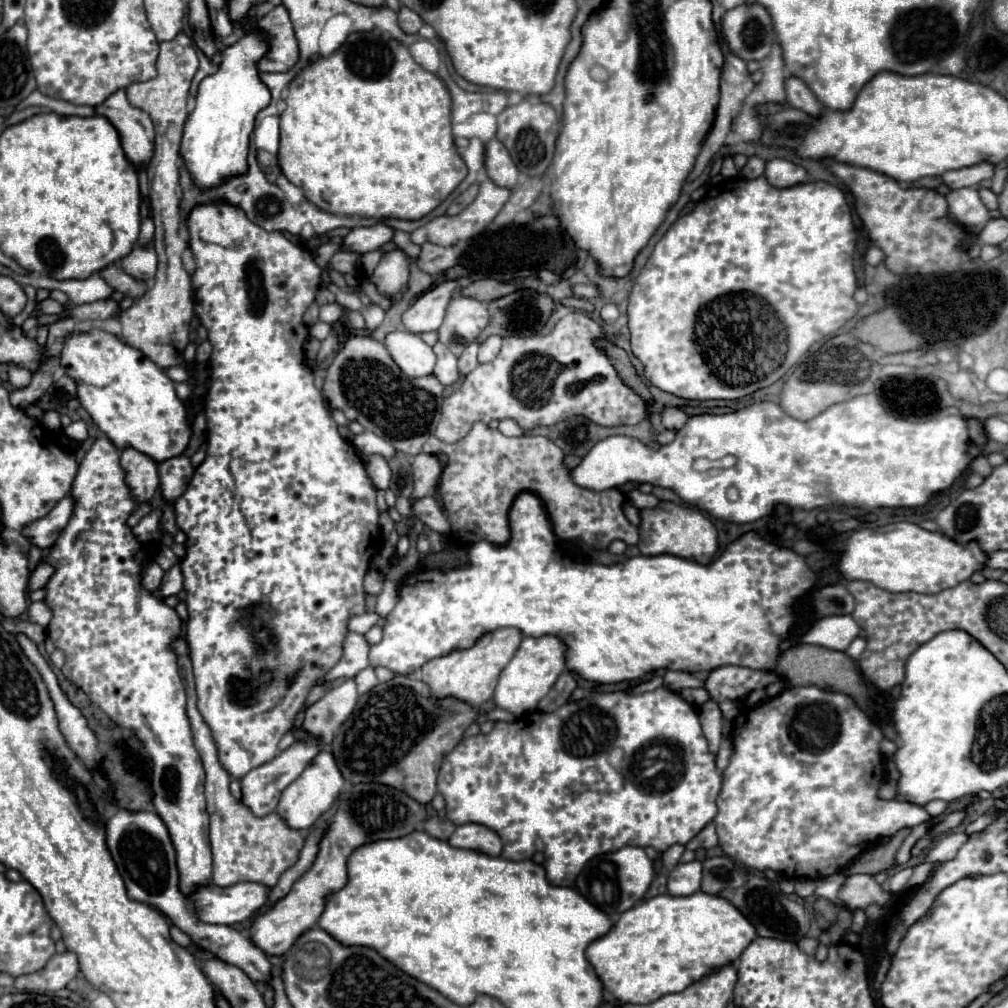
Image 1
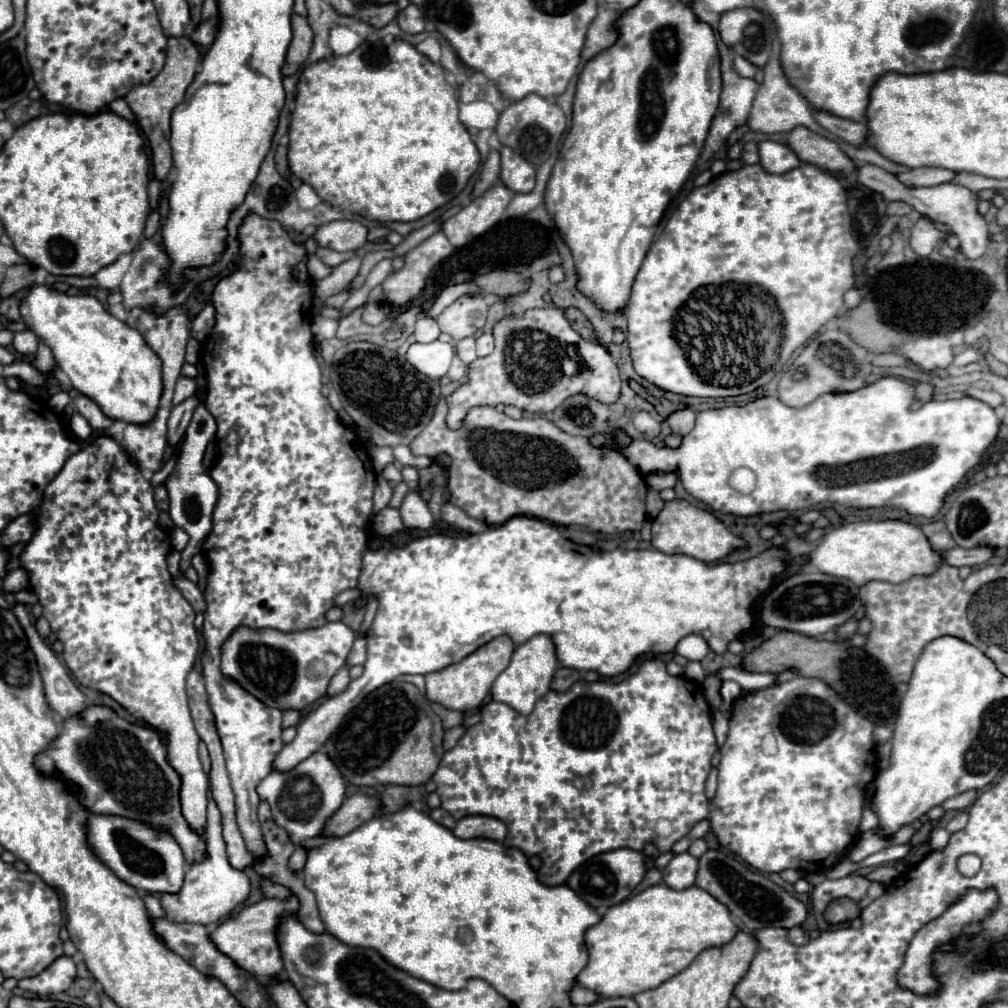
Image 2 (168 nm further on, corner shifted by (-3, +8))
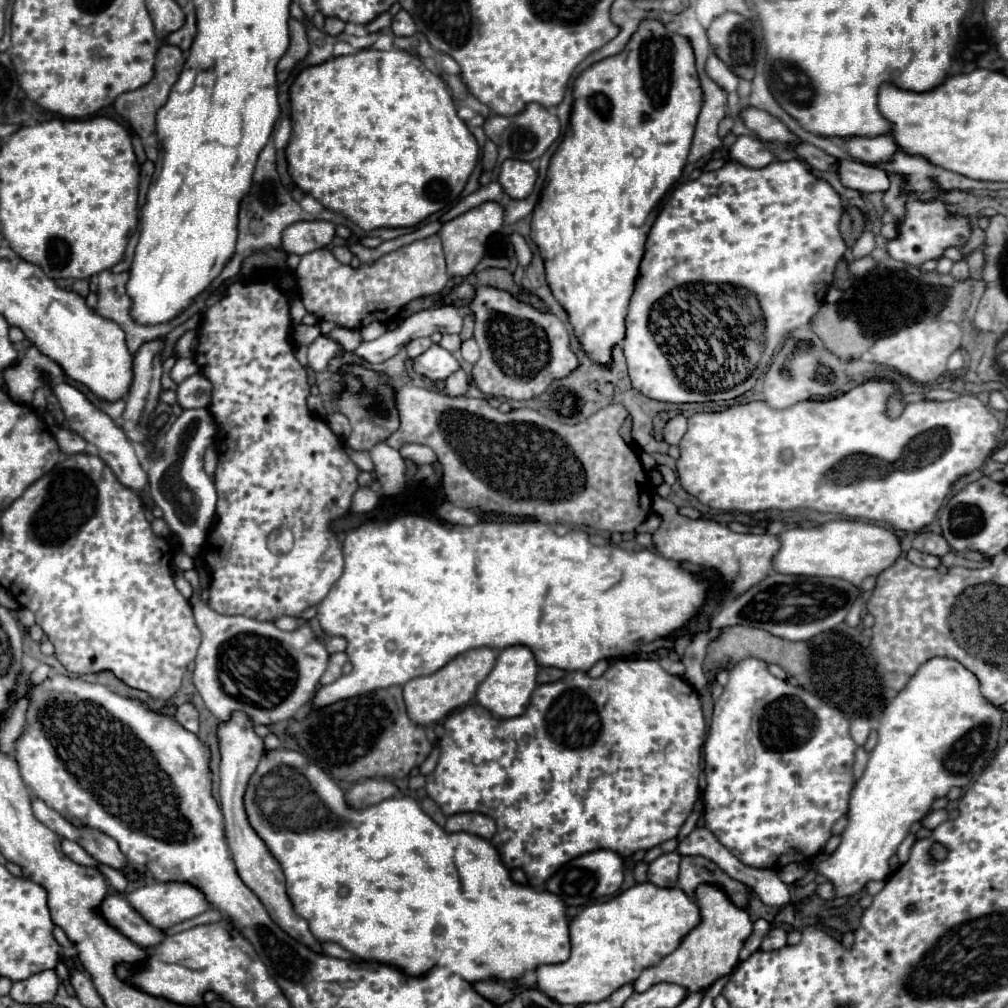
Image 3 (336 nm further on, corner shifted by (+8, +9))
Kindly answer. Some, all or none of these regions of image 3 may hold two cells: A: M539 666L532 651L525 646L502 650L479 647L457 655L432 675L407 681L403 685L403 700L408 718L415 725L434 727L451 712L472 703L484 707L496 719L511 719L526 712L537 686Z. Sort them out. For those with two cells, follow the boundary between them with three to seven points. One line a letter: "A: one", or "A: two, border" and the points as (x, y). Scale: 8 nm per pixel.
A: two, border (498, 651), (495, 663), (475, 690), (474, 700)

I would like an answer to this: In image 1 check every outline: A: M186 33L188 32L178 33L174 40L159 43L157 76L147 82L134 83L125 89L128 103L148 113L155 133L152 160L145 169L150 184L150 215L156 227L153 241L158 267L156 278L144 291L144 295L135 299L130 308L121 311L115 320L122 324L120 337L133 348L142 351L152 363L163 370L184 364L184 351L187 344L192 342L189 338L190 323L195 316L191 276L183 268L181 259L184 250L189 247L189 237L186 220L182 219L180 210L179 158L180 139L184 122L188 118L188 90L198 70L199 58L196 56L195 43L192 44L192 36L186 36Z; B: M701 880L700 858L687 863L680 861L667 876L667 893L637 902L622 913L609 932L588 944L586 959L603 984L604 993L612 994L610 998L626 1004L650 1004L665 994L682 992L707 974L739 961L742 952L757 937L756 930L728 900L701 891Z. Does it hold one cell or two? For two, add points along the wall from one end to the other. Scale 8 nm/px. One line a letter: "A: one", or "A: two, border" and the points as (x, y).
A: one
B: two, border (700, 891), (694, 891), (690, 895), (672, 895), (667, 893)

